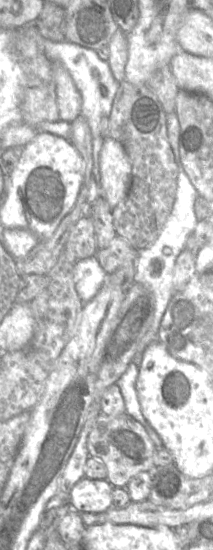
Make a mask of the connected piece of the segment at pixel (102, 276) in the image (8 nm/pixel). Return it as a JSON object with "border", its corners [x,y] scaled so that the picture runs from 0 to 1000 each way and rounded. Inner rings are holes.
{"border":[[[446,465],[376,471],[347,480],[347,516],[390,547],[423,547],[502,513],[512,500]]]}

